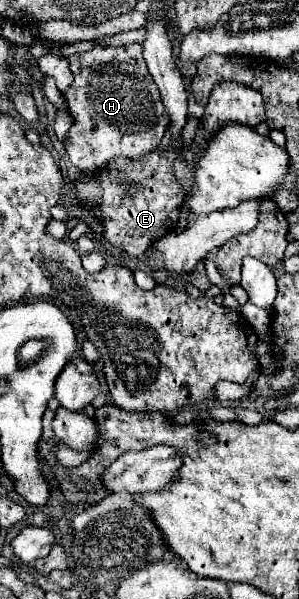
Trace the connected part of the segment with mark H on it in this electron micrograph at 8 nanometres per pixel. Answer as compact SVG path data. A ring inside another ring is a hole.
M141 43L123 47L97 45L85 53L69 55L69 63L75 81L63 95L75 123L69 129L65 149L81 173L95 173L117 157L139 159L161 143L169 117L147 71Z

